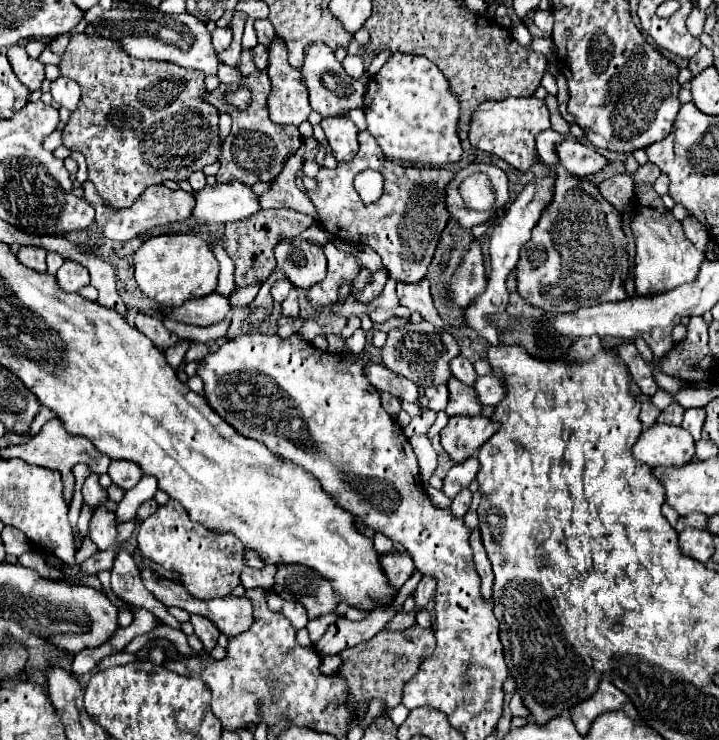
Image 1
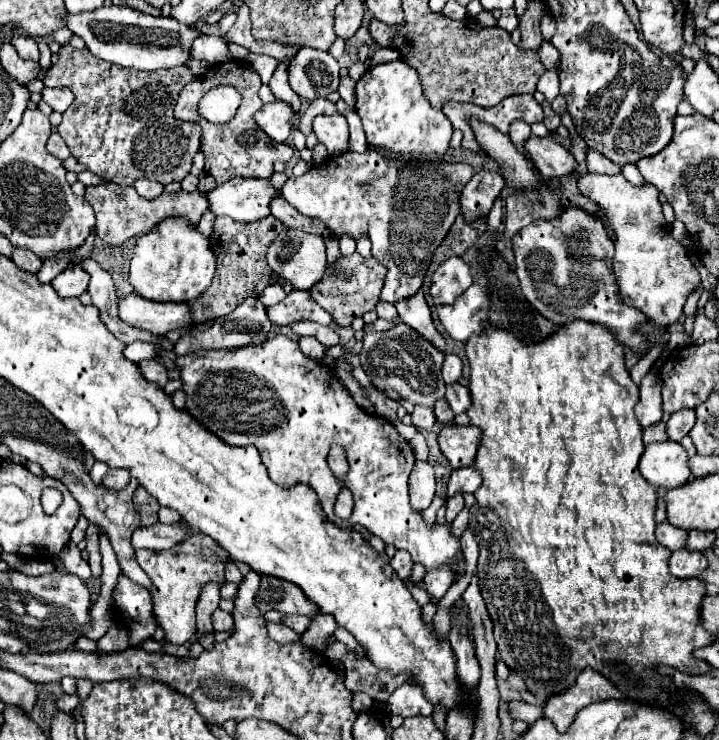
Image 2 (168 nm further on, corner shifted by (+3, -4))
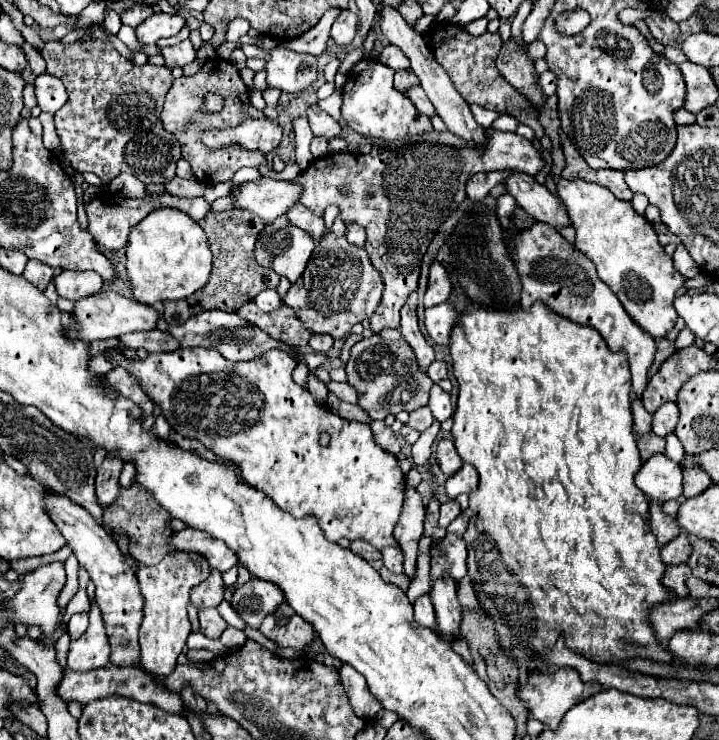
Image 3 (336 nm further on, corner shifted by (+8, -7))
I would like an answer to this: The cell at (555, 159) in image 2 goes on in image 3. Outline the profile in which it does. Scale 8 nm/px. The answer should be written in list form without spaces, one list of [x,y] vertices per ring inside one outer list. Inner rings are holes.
[[[488,129],[484,147],[450,147],[422,141],[396,149],[372,147],[368,155],[330,153],[316,159],[294,181],[304,187],[300,203],[312,213],[322,215],[328,205],[338,205],[344,223],[360,223],[366,229],[366,251],[384,279],[382,301],[370,319],[372,333],[380,335],[382,329],[400,325],[400,309],[418,287],[420,261],[438,227],[464,201],[466,181],[480,171],[504,169],[536,175],[542,167],[544,159],[528,139]],[[342,185],[348,187],[348,195],[340,195]]]

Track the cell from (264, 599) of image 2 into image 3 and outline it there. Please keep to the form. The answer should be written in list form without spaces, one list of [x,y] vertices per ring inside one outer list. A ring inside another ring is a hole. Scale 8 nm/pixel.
[[[252,577],[248,583],[236,587],[230,605],[248,627],[258,629],[260,621],[270,615],[282,601],[284,595],[276,585]]]

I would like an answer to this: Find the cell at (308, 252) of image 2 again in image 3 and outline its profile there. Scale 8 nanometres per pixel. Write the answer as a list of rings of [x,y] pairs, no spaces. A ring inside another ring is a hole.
[[[282,215],[274,223],[264,225],[256,241],[254,257],[262,267],[270,267],[294,283],[302,275],[312,249],[312,235],[300,227],[292,227],[288,217]]]

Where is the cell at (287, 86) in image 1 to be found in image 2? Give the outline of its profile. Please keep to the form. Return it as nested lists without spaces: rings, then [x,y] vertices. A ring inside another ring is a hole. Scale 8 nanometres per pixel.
[[[275,100],[275,102],[265,104],[255,114],[255,122],[275,142],[285,142],[293,130],[293,124],[295,124],[295,110],[289,102]]]

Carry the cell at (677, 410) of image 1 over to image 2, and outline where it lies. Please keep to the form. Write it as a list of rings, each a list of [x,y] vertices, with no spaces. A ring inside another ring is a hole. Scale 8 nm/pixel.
[[[665,422],[653,424],[653,426],[649,426],[649,428],[643,430],[643,442],[645,442],[645,444],[649,444],[649,442],[659,442],[659,440],[667,440]]]

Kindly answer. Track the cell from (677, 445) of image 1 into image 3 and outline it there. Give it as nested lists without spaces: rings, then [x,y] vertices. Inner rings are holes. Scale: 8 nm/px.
[[[666,455],[650,457],[636,473],[638,489],[656,501],[682,497],[682,469]]]

